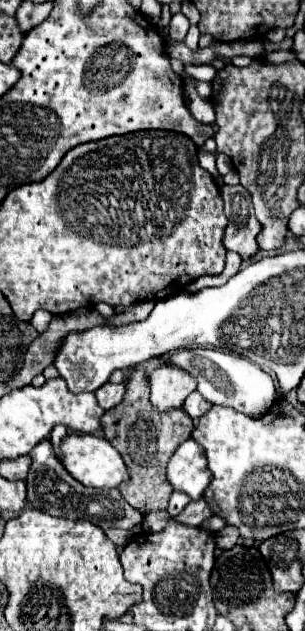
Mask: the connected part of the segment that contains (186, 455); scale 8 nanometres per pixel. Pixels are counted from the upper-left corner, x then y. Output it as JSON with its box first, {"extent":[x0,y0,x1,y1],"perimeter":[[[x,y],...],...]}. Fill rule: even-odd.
{"extent":[167,438,211,500],"perimeter":[[[189,438],[175,450],[167,464],[167,480],[173,486],[173,490],[185,492],[191,500],[199,500],[203,496],[207,484],[211,482],[211,472],[207,472],[207,458],[203,456],[203,448],[195,444],[195,440]]]}

